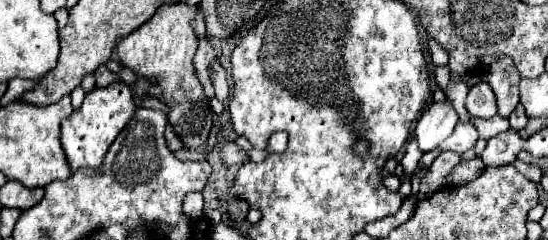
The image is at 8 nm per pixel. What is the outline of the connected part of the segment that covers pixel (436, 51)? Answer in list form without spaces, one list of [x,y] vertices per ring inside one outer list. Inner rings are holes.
[[[430,39],[428,42],[428,51],[430,53],[433,64],[447,64],[448,53],[442,46],[438,45],[438,42],[434,42],[434,39]]]

